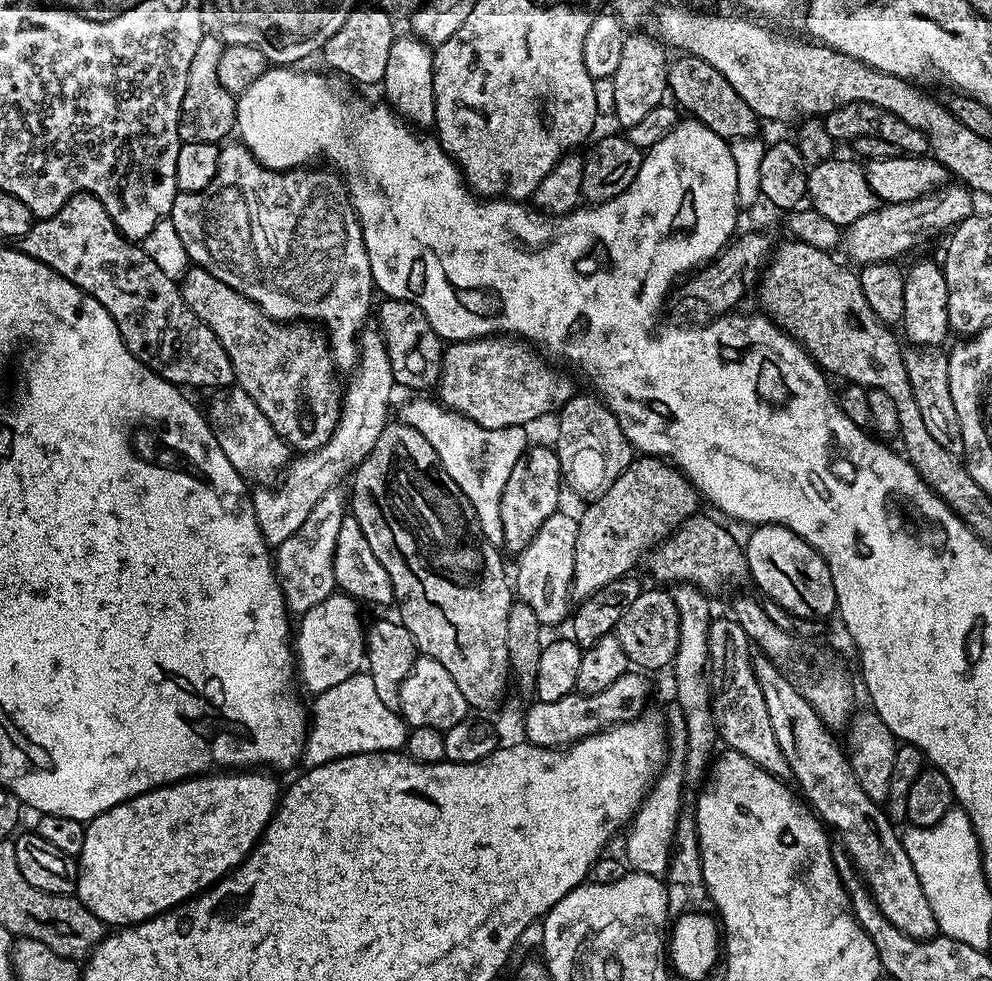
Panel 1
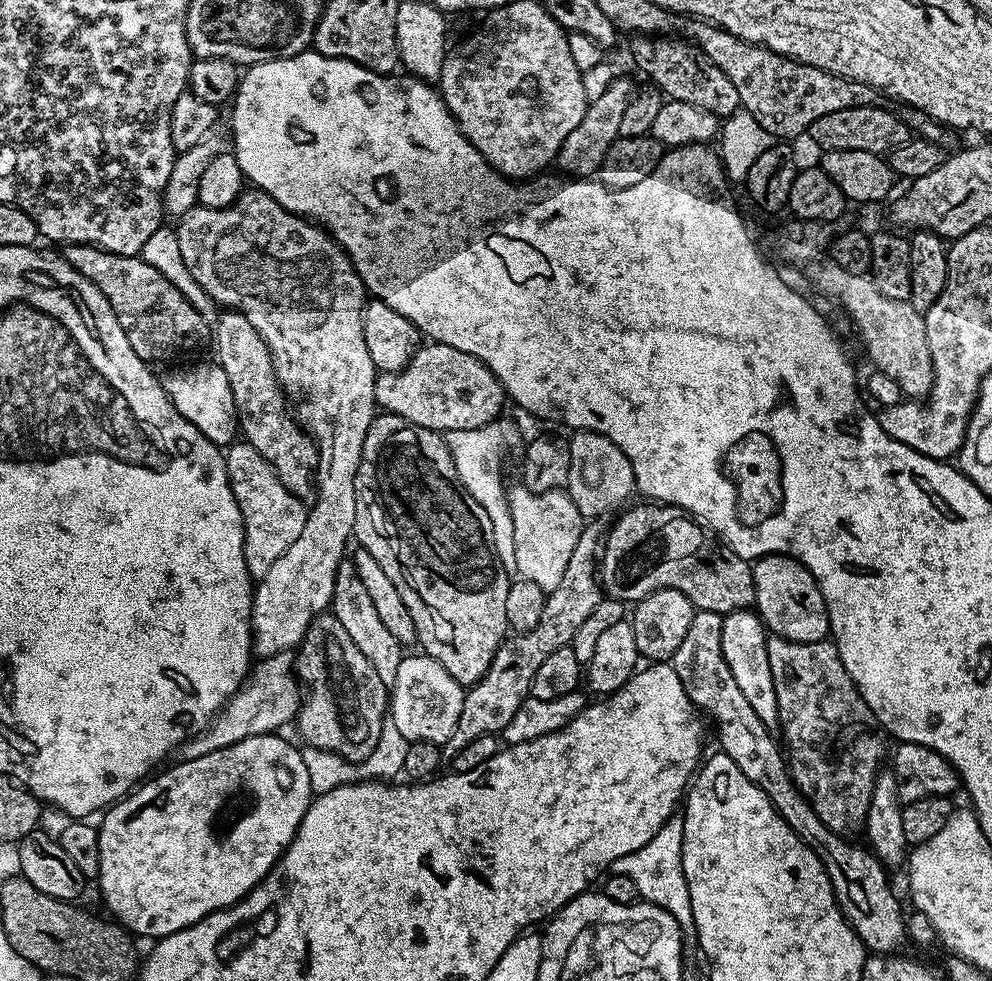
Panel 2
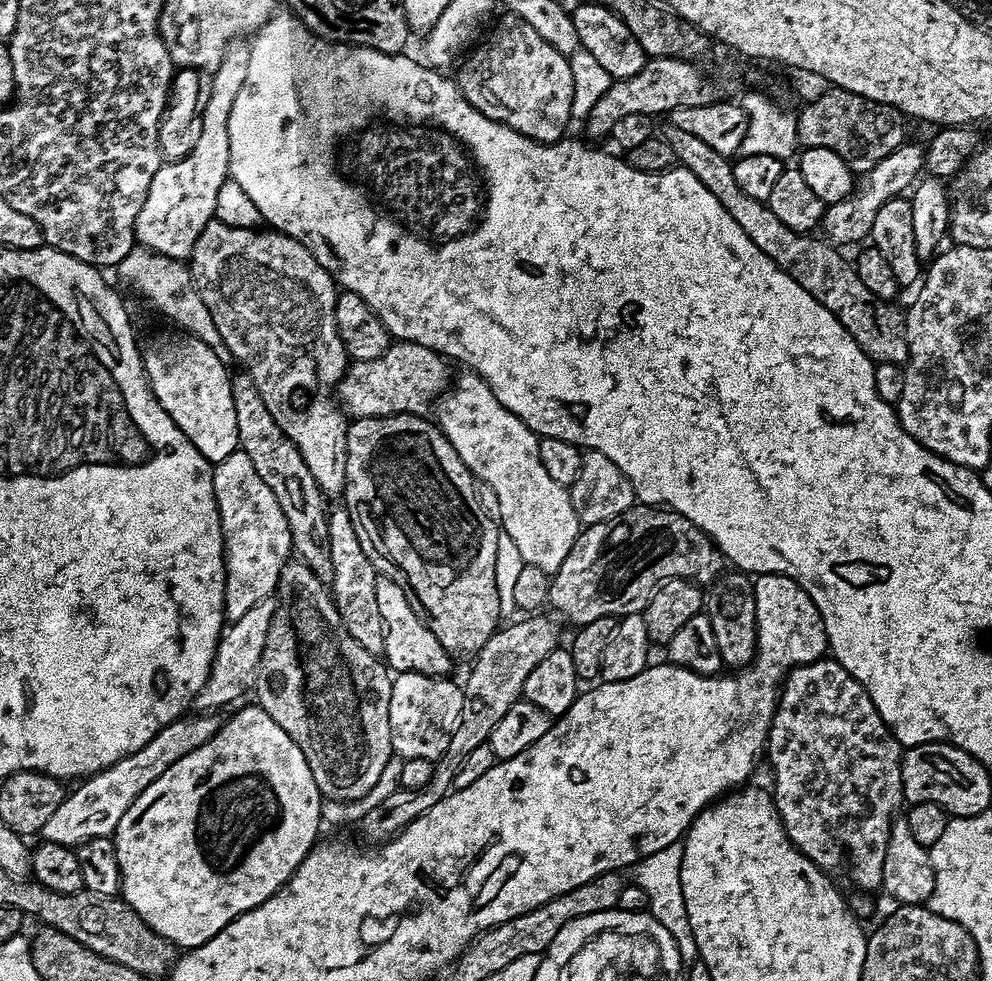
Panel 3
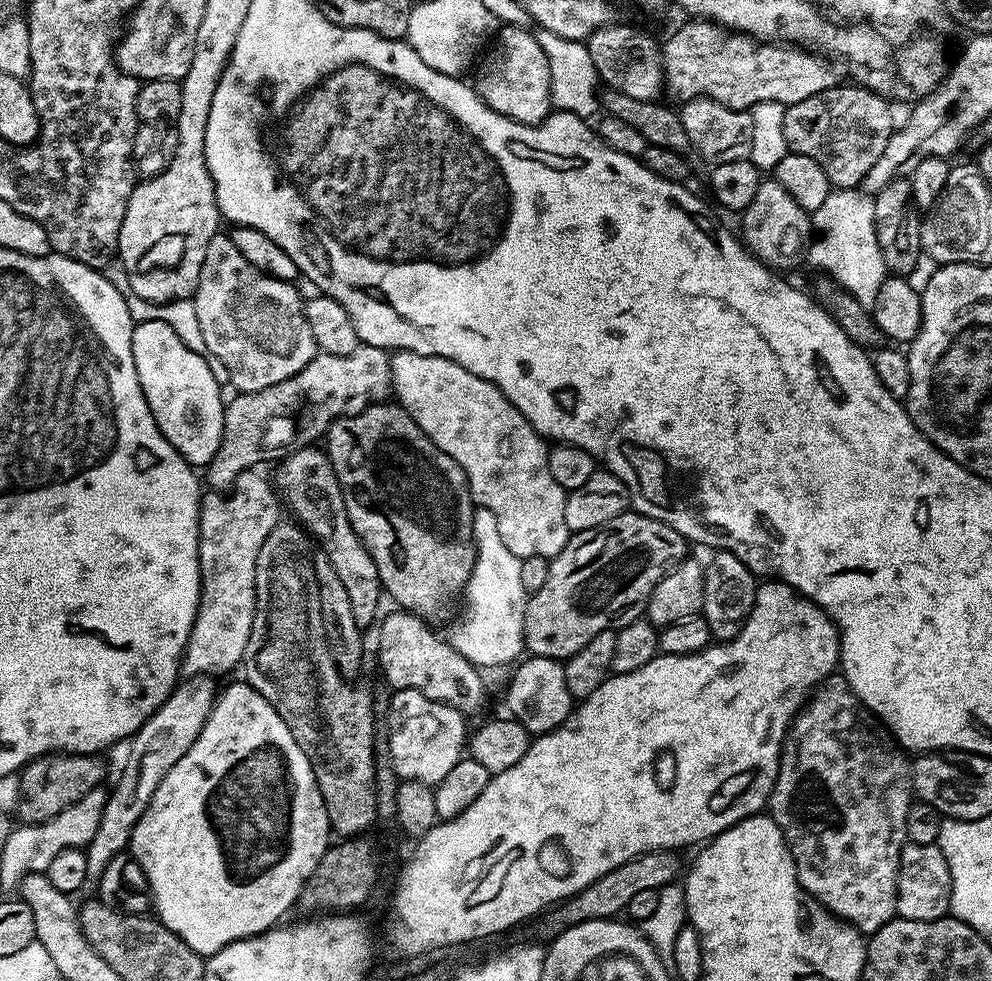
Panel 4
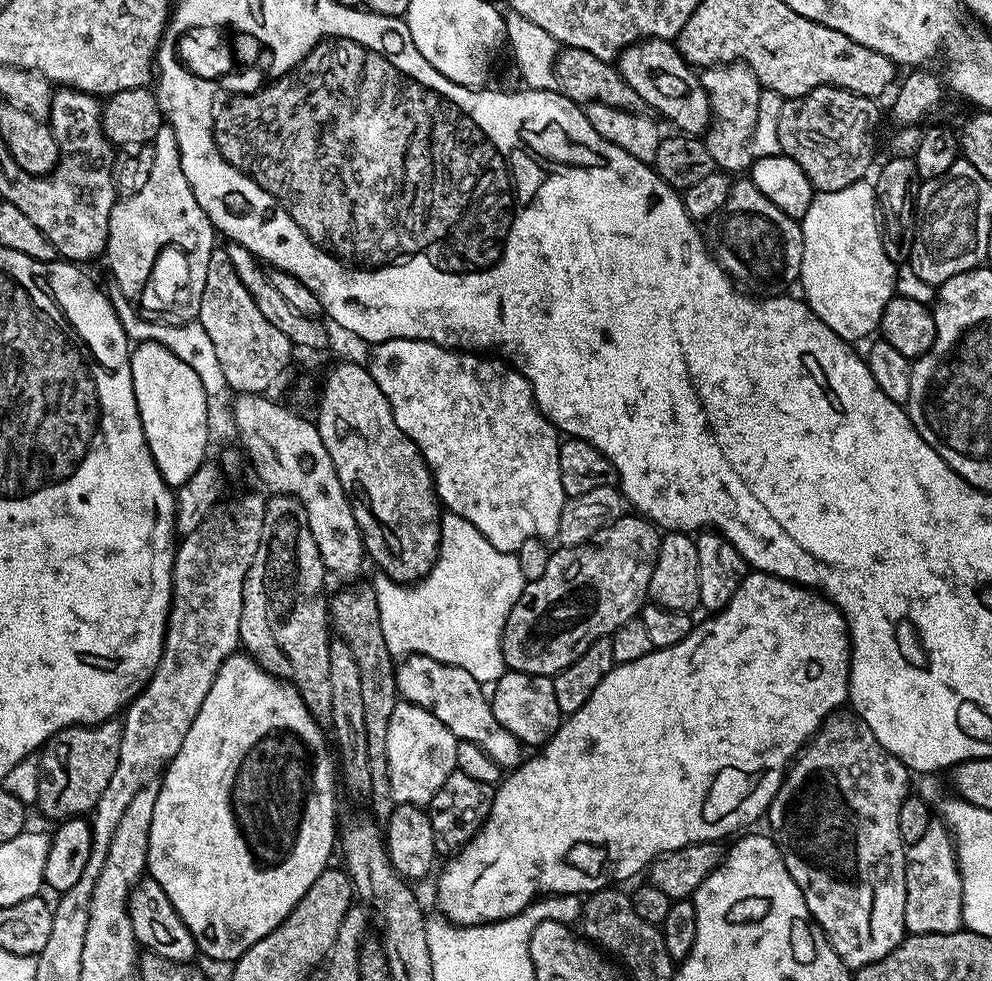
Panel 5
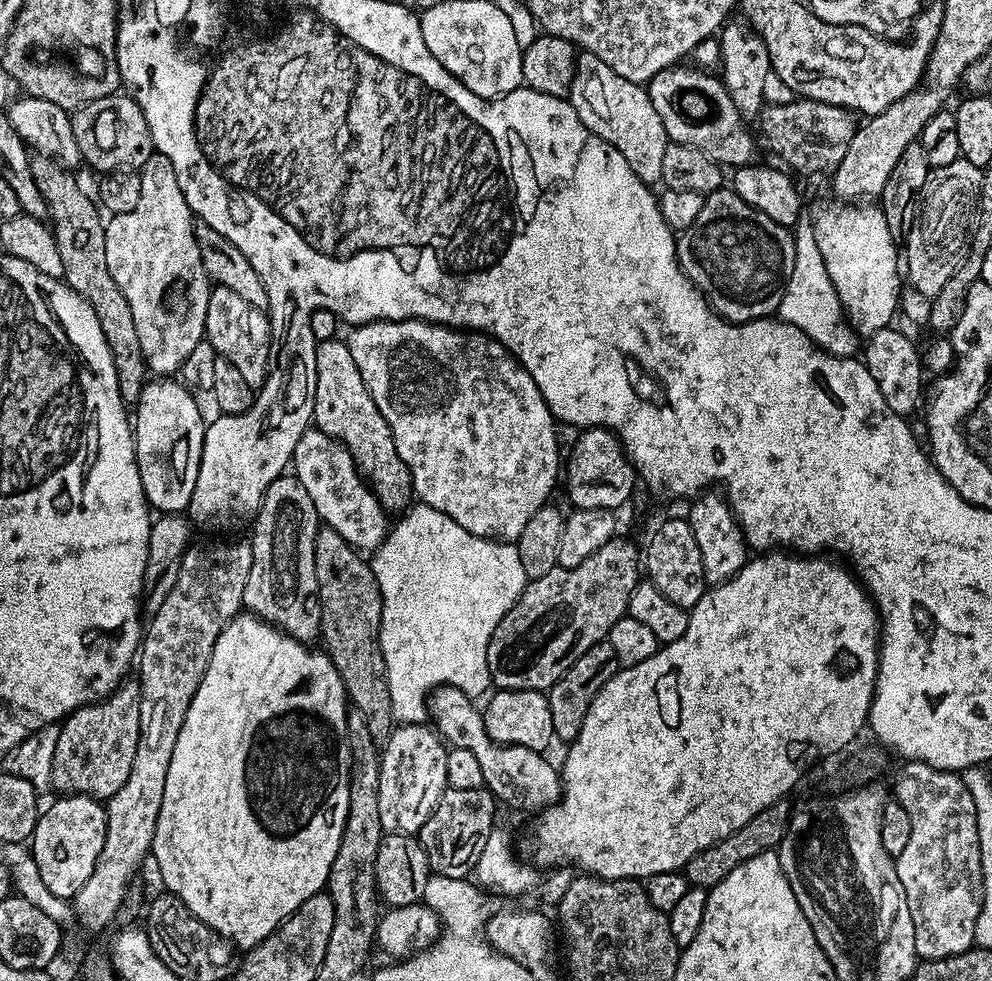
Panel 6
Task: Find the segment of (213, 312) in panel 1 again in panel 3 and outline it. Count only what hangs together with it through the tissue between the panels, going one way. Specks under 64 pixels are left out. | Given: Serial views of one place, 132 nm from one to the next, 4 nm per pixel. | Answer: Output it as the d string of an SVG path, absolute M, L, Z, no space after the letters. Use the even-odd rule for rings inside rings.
M250 382L233 383L234 414L238 418L238 438L240 448L254 462L254 470L258 470L258 478L274 490L274 498L278 498L278 506L282 506L282 514L286 514L286 522L292 539L292 551L304 561L313 574L326 586L331 585L334 578L334 562L330 558L330 530L328 529L329 513L324 512L326 497L320 491L314 474L310 474L310 466L302 458L296 444L274 422L270 410L266 410L266 402L258 394L258 390Z

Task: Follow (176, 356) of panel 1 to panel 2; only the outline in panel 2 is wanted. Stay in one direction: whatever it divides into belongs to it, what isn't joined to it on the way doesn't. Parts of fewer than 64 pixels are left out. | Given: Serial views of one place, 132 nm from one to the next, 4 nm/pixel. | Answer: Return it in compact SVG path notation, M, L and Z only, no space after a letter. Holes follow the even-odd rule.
M69 244L63 249L62 255L70 266L74 266L74 270L78 270L78 274L82 274L82 278L94 282L94 286L102 290L106 302L110 302L118 318L118 326L126 330L126 339L129 340L130 346L134 346L134 354L138 354L138 358L146 362L168 360L171 356L178 355L179 352L192 352L195 348L202 347L207 340L209 343L209 321L204 320L202 314L194 310L192 303L165 276L158 274L154 266L147 264L140 256L114 254L95 248L92 244Z

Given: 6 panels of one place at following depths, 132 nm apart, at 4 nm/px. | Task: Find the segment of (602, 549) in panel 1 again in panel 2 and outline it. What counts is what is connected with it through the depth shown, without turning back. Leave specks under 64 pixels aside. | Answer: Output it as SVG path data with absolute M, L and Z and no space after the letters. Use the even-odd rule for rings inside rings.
M596 522L585 523L580 530L578 546L574 546L574 554L570 554L570 563L562 574L562 582L547 593L542 619L538 626L529 632L517 632L509 635L494 654L486 674L477 684L465 691L462 702L462 714L458 714L458 726L454 726L454 734L442 745L445 757L450 758L466 746L466 742L474 742L474 738L496 736L503 733L506 722L514 718L514 710L522 706L532 691L532 679L538 674L538 666L554 654L554 650L569 647L577 632L578 626L586 622L587 616L594 611L594 606L602 599L602 589L598 579L598 553L602 548L602 528Z

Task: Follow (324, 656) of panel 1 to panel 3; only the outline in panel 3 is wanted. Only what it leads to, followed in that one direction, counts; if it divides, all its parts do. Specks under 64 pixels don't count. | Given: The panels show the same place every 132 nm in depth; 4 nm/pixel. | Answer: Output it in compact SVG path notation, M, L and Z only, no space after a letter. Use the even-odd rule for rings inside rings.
M189 715L170 722L157 736L150 738L150 742L142 746L142 750L114 762L114 766L106 770L95 772L94 775L81 779L73 787L77 788L73 792L71 789L65 795L58 810L50 814L50 819L47 820L46 826L42 826L39 835L44 840L69 846L81 844L82 841L90 838L111 836L116 831L122 814L130 810L134 798L138 798L138 794L142 794L142 790L146 790L146 786L150 786L154 778L166 774L166 770L170 770L170 766L174 766L178 758L186 758L190 750L198 750L198 746L202 746L220 729L222 720L221 717L216 717L219 715L196 715L200 716Z

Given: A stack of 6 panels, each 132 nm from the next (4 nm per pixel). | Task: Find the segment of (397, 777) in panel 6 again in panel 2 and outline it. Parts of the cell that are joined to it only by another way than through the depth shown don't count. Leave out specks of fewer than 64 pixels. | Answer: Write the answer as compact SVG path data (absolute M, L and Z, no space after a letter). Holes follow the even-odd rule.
M423 654L405 655L398 666L398 678L390 685L390 723L398 726L398 734L409 742L434 742L444 745L458 726L466 688L454 679L434 658Z

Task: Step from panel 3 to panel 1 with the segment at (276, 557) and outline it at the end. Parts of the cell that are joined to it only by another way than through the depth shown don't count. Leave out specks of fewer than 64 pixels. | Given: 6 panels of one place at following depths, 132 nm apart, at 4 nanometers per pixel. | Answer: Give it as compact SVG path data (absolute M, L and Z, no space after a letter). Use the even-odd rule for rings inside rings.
M365 327L358 337L358 363L354 375L356 377L353 378L352 385L343 393L340 420L332 437L317 452L296 458L300 460L293 459L279 481L280 488L260 486L257 487L260 488L257 492L255 489L251 493L258 526L270 546L286 542L286 538L290 538L290 534L294 534L294 530L306 522L310 510L318 506L322 494L337 487L344 475L347 477L355 473L370 450L374 450L374 442L378 442L384 427L390 423L388 407L392 404L392 388L397 387L397 382L390 370L384 337L375 327Z

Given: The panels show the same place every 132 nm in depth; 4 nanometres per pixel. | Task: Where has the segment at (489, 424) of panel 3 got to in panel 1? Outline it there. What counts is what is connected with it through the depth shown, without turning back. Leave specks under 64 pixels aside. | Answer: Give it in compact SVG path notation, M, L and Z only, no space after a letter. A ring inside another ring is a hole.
M561 510L554 513L550 518L546 518L546 522L542 522L542 526L532 541L524 547L518 554L520 560L516 564L516 576L514 572L514 592L517 597L526 606L530 606L530 610L534 610L534 614L538 614L538 622L541 626L549 626L548 624L560 624L569 619L570 616L570 597L572 594L572 579L574 578L574 542L578 538L578 520L575 515L567 516L567 511Z

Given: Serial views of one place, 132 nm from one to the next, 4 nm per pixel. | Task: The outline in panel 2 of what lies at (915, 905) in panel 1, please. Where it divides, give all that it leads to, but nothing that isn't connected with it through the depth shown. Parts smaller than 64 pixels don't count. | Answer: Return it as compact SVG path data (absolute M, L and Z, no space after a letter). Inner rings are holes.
M739 608L736 612L727 613L722 622L722 658L726 658L726 666L730 666L730 674L734 674L734 682L738 682L746 702L754 709L754 714L762 718L762 722L772 730L780 723L778 710L778 694L774 694L774 674L770 674L770 654L766 654L769 633L763 620L755 611Z

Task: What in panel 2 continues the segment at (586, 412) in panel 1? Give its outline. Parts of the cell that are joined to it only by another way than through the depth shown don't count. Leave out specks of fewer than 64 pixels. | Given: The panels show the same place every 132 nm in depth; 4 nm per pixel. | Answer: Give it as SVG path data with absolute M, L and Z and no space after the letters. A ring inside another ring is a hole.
M573 431L568 445L572 465L566 491L578 506L580 515L585 518L600 518L596 516L604 516L612 511L615 513L621 507L619 504L628 495L633 495L636 486L634 470L626 454L622 454L622 450L614 446L609 436L603 436L600 432Z

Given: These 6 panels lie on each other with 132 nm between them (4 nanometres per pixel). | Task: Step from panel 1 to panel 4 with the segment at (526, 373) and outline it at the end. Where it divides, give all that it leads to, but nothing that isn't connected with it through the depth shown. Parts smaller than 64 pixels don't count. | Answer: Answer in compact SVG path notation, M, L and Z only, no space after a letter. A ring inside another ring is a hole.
M361 344L350 354L345 356L335 356L334 354L318 354L306 366L302 366L302 370L298 370L298 374L294 374L290 378L286 378L282 382L278 382L274 386L266 386L266 390L258 390L257 392L242 392L233 395L233 400L229 399L224 406L224 425L222 426L222 442L218 446L218 450L214 454L212 461L206 465L208 472L208 480L206 476L206 484L209 489L225 493L232 487L234 481L238 478L238 474L247 472L257 467L259 460L273 460L279 462L290 453L296 451L297 448L306 448L317 443L316 439L323 437L327 433L330 425L334 421L340 420L343 416L353 416L359 412L365 412L371 404L379 404L389 399L392 392L392 361L389 353L383 348L375 348L369 344Z

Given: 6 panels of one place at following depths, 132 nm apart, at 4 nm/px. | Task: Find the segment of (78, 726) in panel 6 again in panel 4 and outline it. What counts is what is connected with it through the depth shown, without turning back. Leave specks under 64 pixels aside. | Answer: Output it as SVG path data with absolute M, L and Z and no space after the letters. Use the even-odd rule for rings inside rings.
M49 754L40 756L24 765L19 773L20 803L18 815L24 824L41 824L74 806L90 790L103 785L104 764L95 755L74 756L71 754Z

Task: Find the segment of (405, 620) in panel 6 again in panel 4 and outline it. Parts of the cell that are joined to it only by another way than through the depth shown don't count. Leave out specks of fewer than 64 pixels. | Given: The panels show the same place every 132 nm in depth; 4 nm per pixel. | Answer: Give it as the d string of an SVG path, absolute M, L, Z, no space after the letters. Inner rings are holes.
M477 507L474 511L472 541L476 543L476 561L472 577L462 593L464 613L453 626L452 633L447 633L446 639L462 658L481 670L496 668L499 664L511 665L525 651L524 608L530 594L522 586L521 559L506 550L498 521L485 508Z

